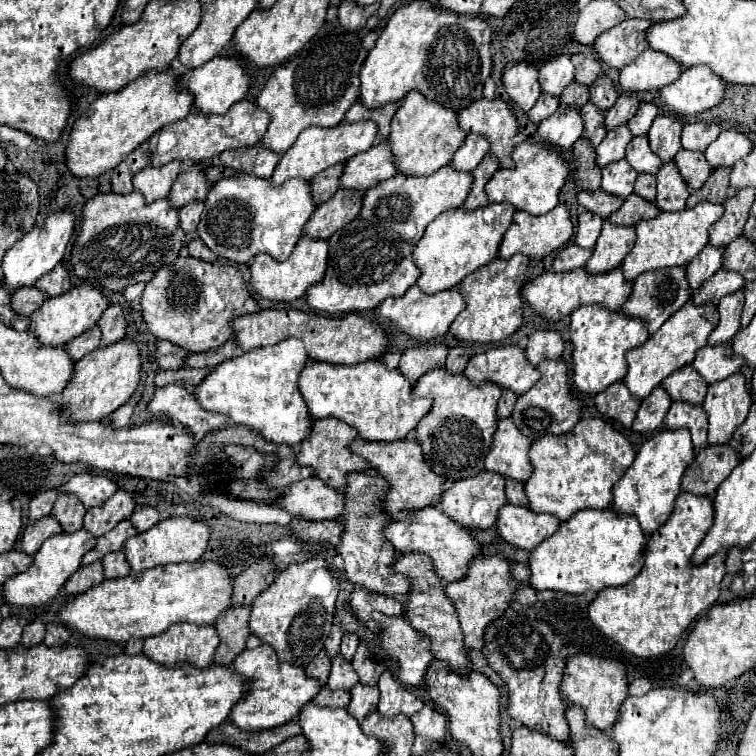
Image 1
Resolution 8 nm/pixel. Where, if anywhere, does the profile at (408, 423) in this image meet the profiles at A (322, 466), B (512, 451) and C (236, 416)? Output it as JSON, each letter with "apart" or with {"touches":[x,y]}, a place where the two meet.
{"A":{"touches":[340,420]},"B":"apart","C":{"touches":[300,391]}}

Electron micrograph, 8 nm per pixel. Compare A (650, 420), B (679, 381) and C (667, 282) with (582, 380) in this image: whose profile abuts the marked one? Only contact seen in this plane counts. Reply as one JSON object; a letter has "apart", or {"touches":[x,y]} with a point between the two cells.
{"A":"apart","B":"apart","C":{"touches":[636,318]}}

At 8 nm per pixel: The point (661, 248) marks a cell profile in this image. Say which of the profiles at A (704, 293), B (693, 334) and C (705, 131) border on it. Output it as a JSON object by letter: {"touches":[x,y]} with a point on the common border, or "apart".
{"A":"apart","B":"apart","C":"apart"}

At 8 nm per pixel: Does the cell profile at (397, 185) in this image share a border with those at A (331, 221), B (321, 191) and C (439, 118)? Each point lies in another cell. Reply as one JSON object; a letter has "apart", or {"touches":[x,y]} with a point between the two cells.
{"A":{"touches":[360,205]},"B":"apart","C":{"touches":[422,175]}}

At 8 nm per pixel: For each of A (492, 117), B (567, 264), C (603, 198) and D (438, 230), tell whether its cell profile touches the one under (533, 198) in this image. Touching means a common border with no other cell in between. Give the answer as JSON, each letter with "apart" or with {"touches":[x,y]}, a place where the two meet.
{"A":{"touches":[510,158]},"B":"apart","C":"apart","D":{"touches":[503,202]}}

